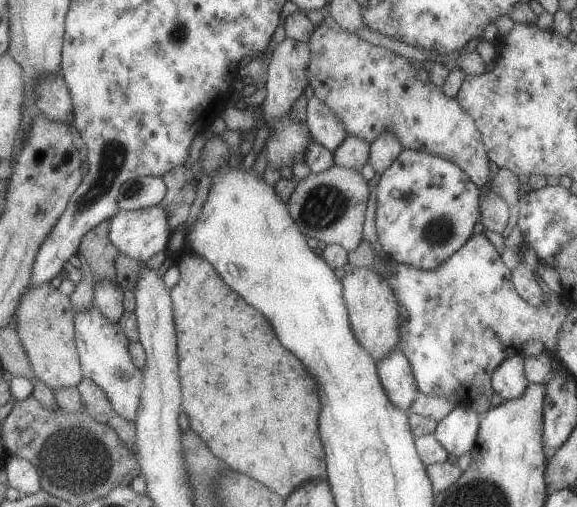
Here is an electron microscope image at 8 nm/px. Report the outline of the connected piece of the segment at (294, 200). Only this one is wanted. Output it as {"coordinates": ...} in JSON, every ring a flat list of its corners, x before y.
{"coordinates":[[333,164,322,172,310,172,297,181,285,203,292,220,306,238,316,238,326,245,338,245,348,252,363,239,363,222,370,191,366,183,358,171]]}

